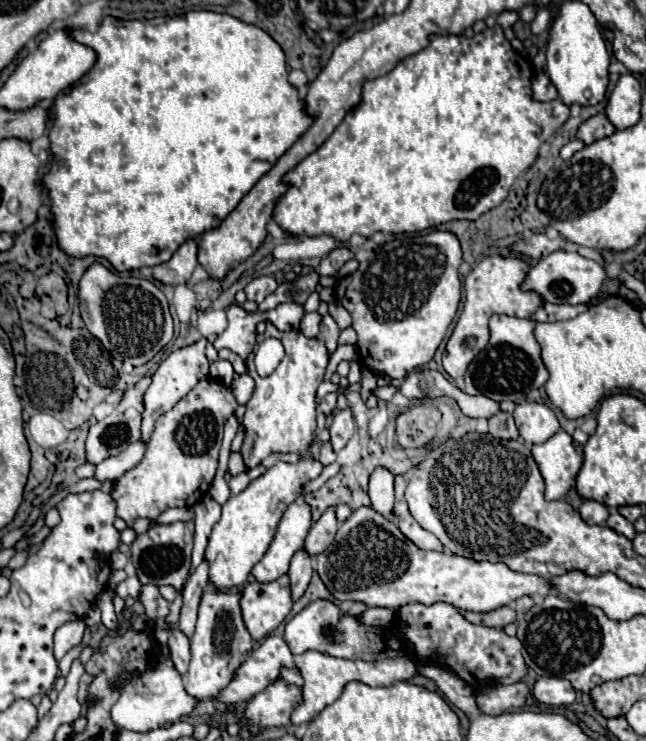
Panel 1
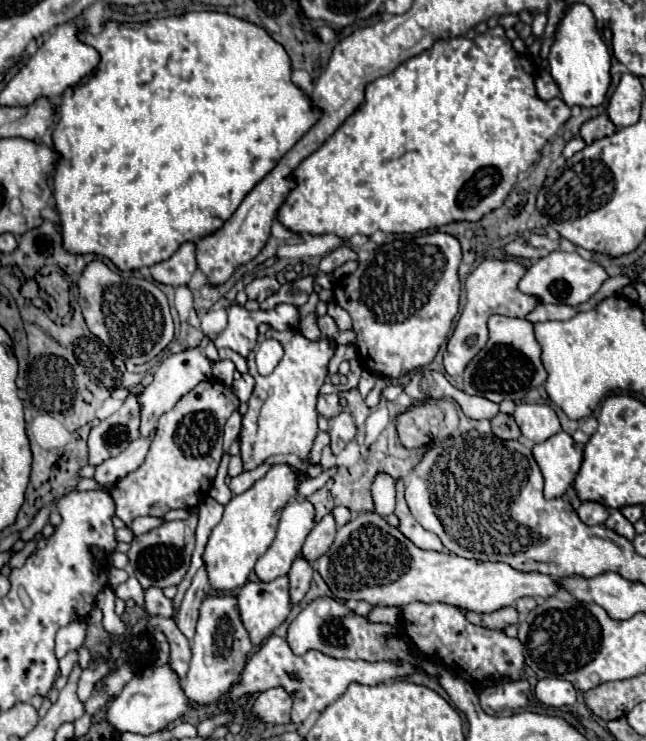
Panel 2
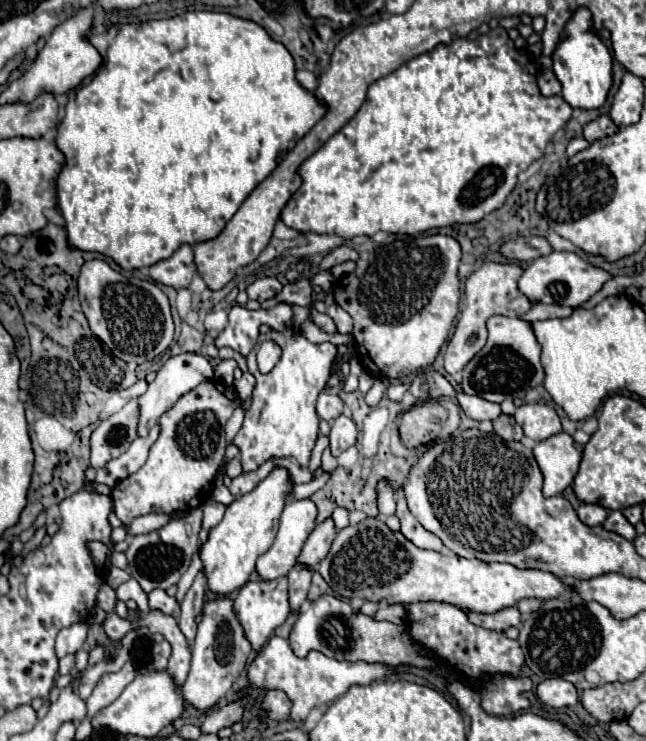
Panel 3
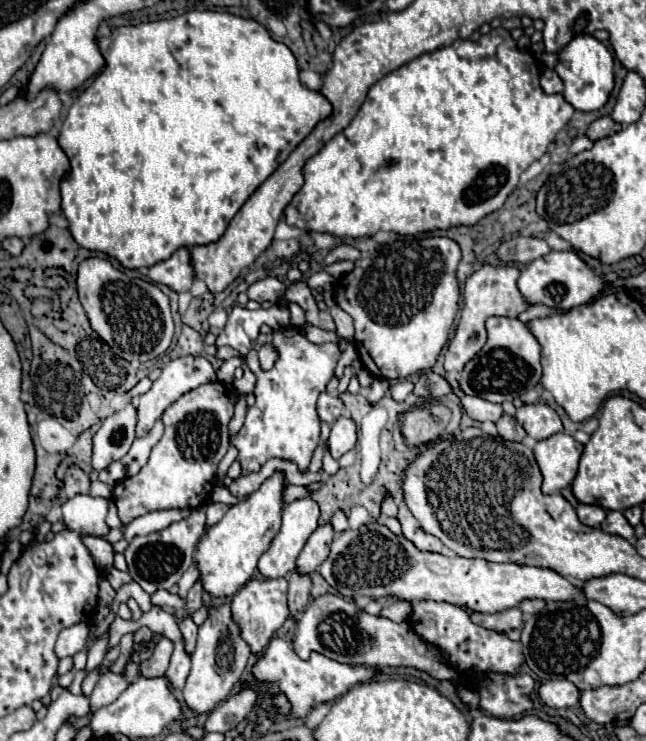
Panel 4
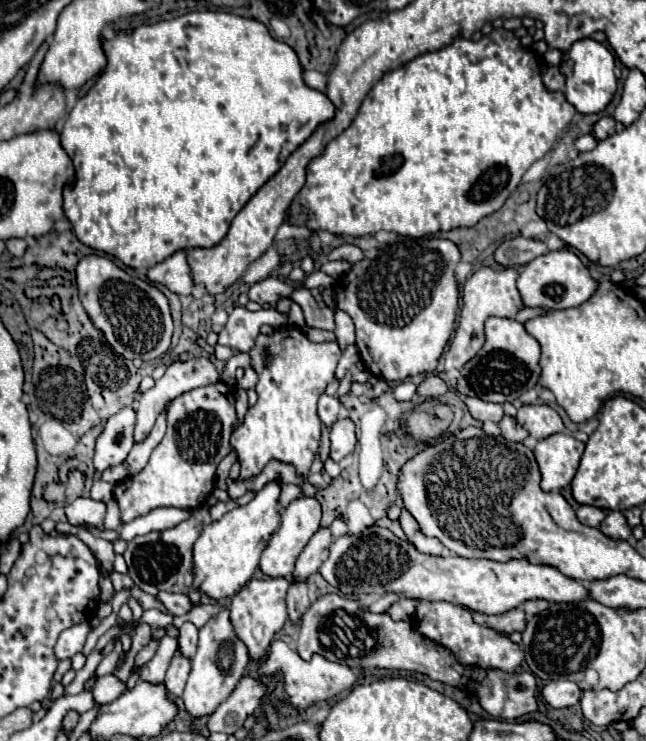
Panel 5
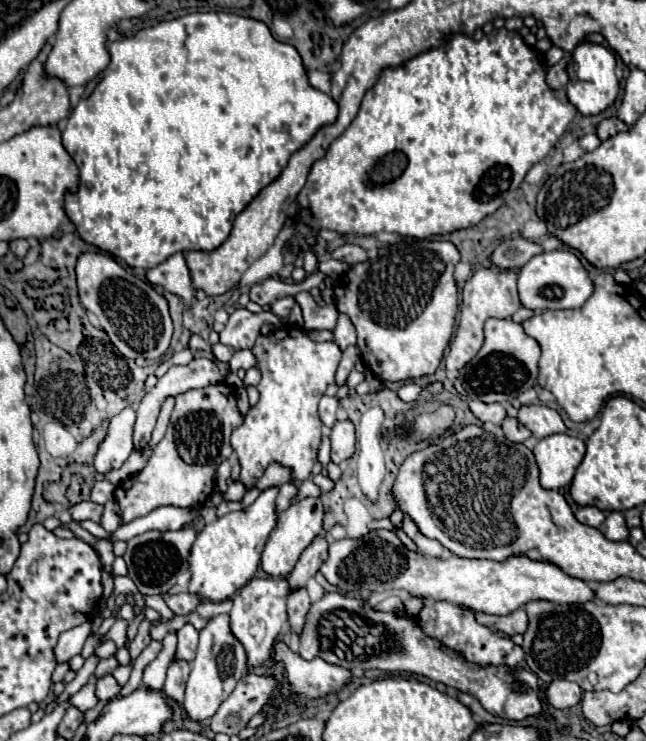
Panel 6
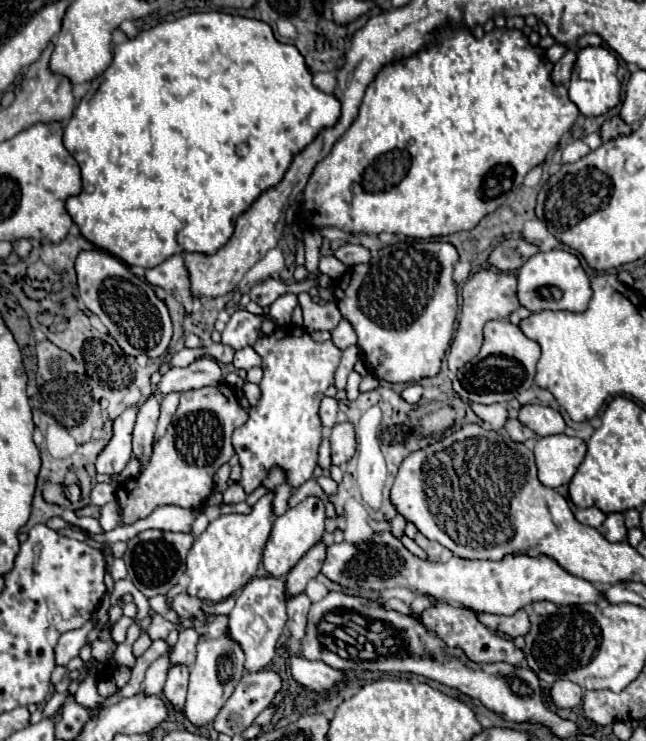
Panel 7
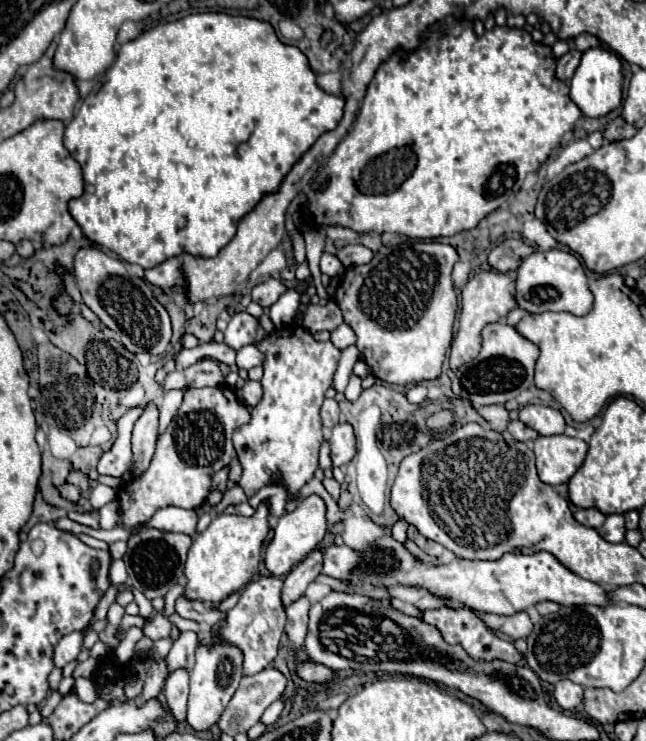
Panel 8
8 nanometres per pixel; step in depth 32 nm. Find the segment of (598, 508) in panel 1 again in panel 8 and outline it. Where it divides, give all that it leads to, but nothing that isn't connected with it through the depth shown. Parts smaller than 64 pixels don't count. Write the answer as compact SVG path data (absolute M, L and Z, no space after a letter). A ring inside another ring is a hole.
M596 508L576 510L576 512L574 512L574 518L576 518L580 524L590 526L590 528L600 528L600 526L604 524L604 520L606 520L606 516L604 516L600 510L596 510Z

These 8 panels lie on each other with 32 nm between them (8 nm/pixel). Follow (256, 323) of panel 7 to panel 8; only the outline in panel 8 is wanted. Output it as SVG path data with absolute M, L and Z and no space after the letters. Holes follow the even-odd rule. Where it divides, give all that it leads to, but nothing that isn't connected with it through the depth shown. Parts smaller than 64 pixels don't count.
M236 312L228 322L228 328L224 330L224 344L228 344L234 350L254 344L256 328L258 328L258 318L250 316L248 312Z

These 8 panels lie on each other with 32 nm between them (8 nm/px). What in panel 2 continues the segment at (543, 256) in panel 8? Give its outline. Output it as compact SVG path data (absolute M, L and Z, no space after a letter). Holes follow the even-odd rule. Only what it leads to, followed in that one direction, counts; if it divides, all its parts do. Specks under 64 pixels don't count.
M552 252L544 258L540 258L538 262L534 262L528 272L524 274L524 278L520 280L520 290L524 294L532 294L536 296L540 302L550 302L550 304L568 304L568 306L578 306L582 302L588 302L604 284L604 280L608 278L606 270L592 262L592 260L584 260L582 256L578 256L576 252Z

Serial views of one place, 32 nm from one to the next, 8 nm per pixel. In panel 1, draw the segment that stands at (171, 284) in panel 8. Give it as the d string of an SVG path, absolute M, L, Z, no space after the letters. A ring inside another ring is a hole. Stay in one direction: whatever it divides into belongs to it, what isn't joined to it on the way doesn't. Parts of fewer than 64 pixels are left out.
M192 238L192 240L186 240L176 252L174 256L164 262L164 264L158 264L152 268L152 274L156 280L164 282L164 284L186 284L194 272L194 268L198 266L198 242Z

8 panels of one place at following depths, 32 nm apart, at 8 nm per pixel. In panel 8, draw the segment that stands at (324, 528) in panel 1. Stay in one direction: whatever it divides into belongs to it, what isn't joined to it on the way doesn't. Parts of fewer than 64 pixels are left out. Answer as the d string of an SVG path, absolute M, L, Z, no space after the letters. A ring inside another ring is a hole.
M314 548L300 564L296 564L292 568L292 572L284 580L284 590L282 590L284 606L288 606L290 602L298 600L304 594L304 590L308 588L308 584L320 574L322 560L324 560L322 550L320 548Z

